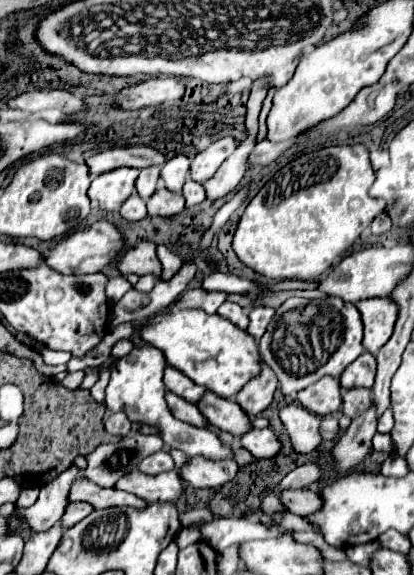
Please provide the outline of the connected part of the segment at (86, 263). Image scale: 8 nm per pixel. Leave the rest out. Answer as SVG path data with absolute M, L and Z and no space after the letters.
M95 221L91 227L77 231L69 235L65 241L61 241L55 249L45 253L45 263L63 273L63 275L85 275L85 273L99 273L105 267L109 267L119 253L125 249L123 233L109 221Z

